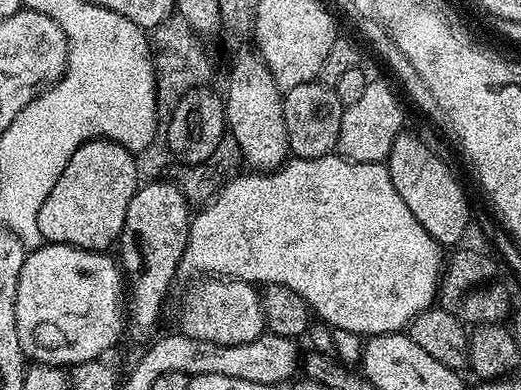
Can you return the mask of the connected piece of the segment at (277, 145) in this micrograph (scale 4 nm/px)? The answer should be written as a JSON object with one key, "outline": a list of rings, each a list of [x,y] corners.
{"outline":[[[242,48],[229,69],[229,86],[223,89],[225,123],[239,143],[241,160],[250,170],[272,171],[290,160],[287,123],[283,119],[283,93],[277,88],[264,57],[252,48]]]}

